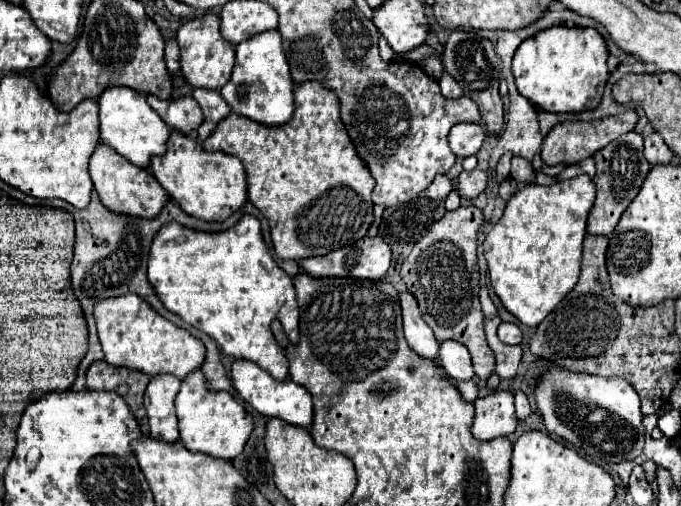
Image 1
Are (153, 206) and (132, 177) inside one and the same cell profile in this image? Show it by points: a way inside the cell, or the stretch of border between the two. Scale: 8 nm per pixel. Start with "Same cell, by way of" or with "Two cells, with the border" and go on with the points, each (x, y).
Same cell, by way of (149, 204), (143, 195), (123, 184)

